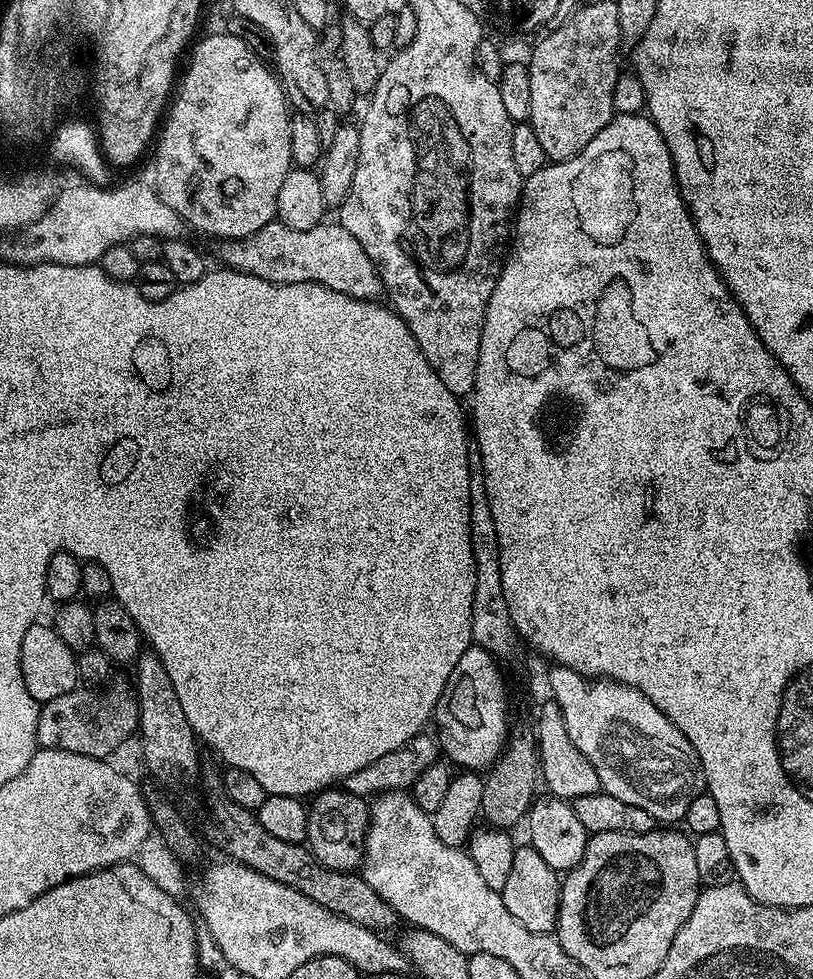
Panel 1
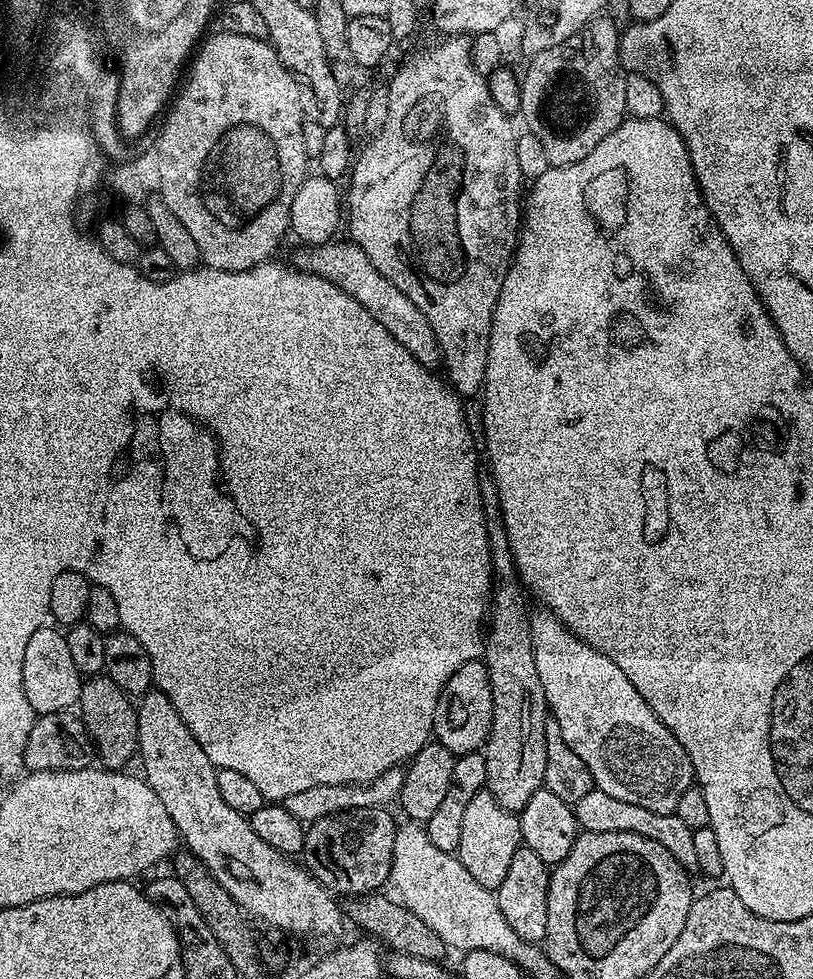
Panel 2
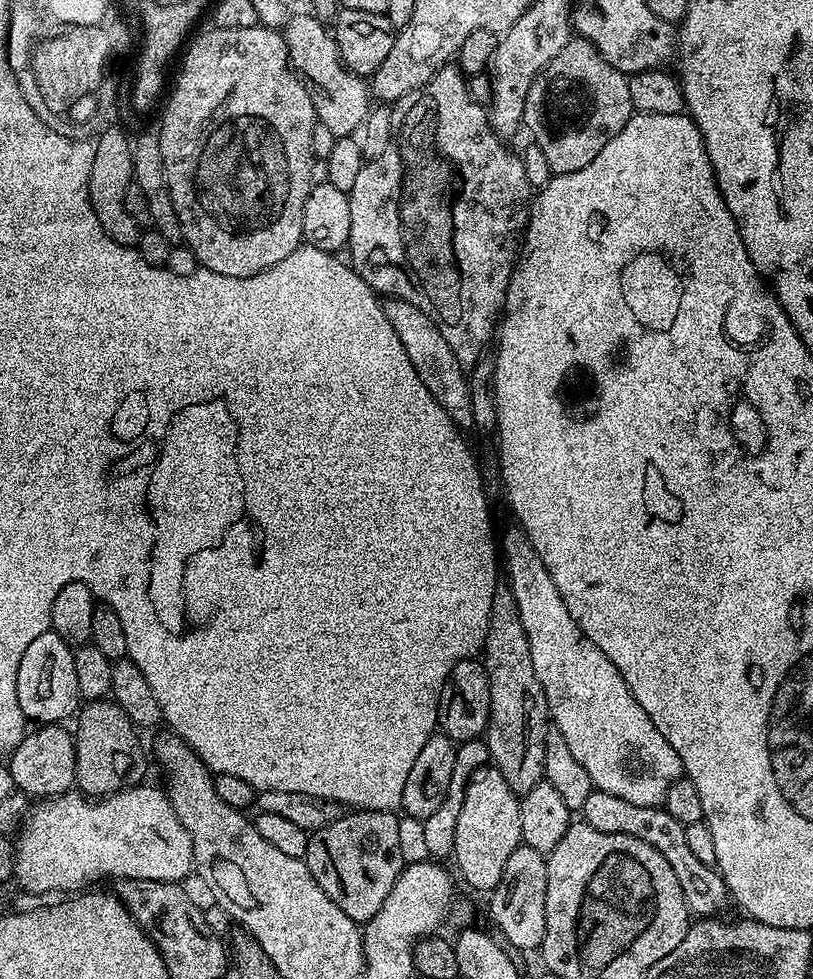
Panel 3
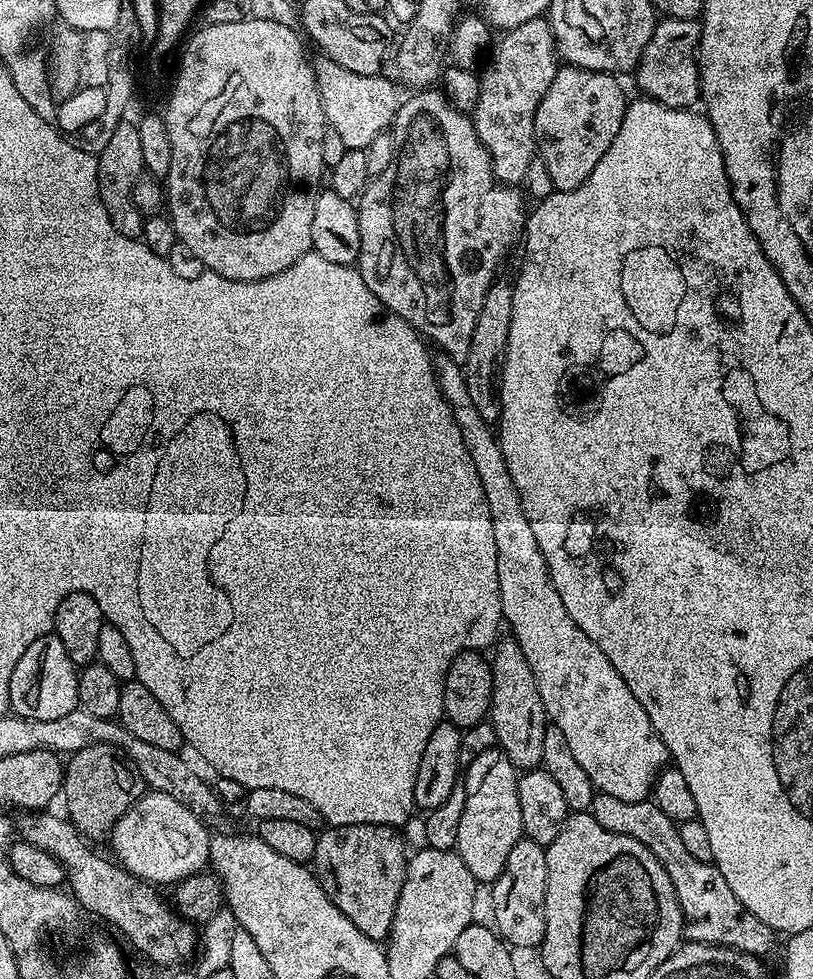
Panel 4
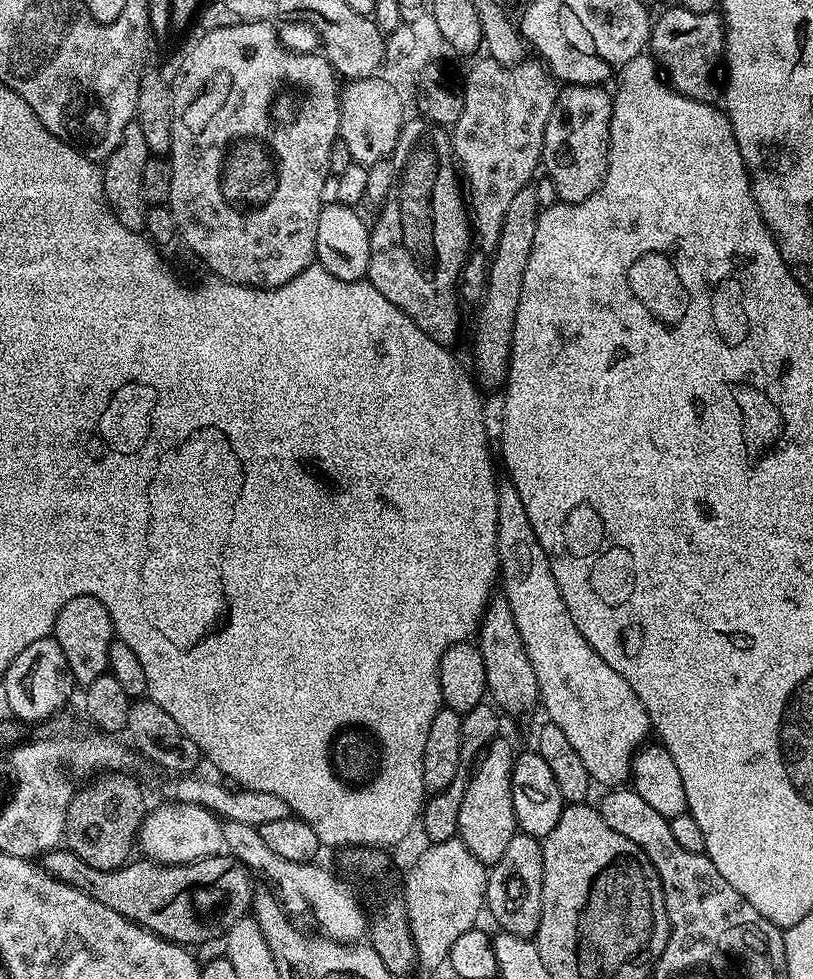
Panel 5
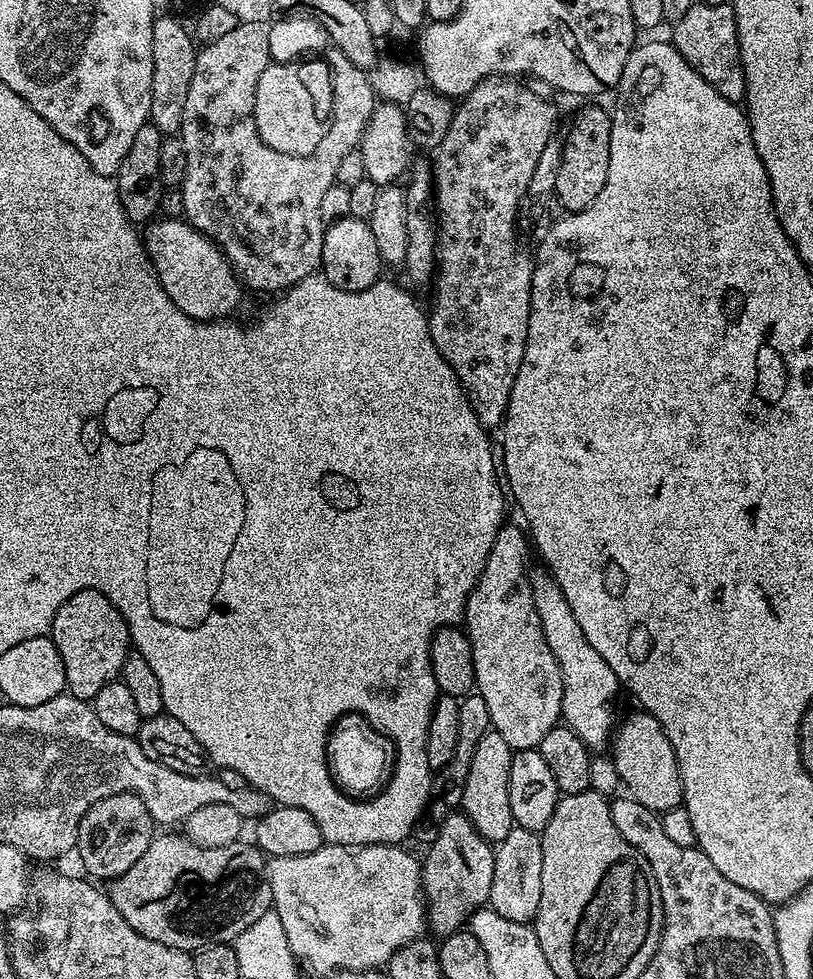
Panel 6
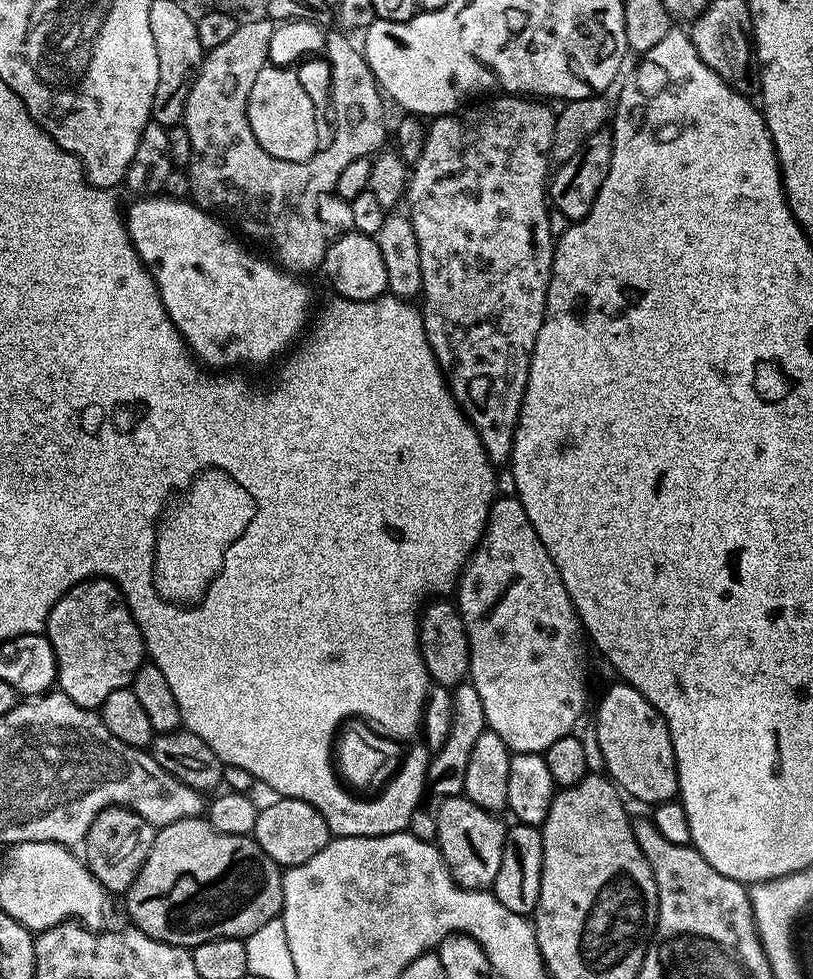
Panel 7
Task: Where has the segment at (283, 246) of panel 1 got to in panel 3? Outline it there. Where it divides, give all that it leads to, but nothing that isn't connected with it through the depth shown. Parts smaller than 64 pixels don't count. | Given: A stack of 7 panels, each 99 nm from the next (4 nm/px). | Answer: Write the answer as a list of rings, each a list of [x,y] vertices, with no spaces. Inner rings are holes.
[[[388,298],[383,301],[386,318],[390,318],[390,326],[394,326],[394,334],[398,334],[398,342],[406,350],[418,378],[422,378],[422,386],[434,394],[434,402],[450,414],[457,428],[468,430],[473,427],[471,416],[471,390],[466,369],[454,358],[454,350],[450,350],[450,342],[442,338],[442,330],[418,306],[405,300]]]

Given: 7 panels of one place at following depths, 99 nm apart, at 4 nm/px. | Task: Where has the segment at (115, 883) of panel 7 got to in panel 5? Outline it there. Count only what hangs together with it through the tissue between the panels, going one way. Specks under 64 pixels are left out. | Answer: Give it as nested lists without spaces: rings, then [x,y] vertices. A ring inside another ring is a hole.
[[[107,771],[85,783],[76,793],[66,810],[64,840],[66,846],[82,862],[98,870],[120,868],[133,855],[140,835],[140,823],[146,815],[144,792],[135,775]]]

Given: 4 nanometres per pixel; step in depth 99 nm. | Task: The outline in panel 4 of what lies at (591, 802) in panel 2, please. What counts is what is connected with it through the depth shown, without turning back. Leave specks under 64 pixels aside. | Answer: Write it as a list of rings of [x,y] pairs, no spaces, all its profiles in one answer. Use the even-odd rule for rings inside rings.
[[[597,792],[590,811],[598,826],[614,834],[634,838],[634,842],[642,842],[642,846],[646,846],[646,850],[650,850],[650,854],[662,862],[666,874],[670,874],[678,906],[684,915],[684,936],[691,943],[721,944],[727,948],[737,948],[739,952],[750,952],[753,956],[767,957],[774,939],[772,928],[744,909],[715,864],[698,862],[698,858],[686,851],[678,825],[666,818],[666,814],[662,814],[651,799],[622,802],[622,798],[614,798],[614,794]]]

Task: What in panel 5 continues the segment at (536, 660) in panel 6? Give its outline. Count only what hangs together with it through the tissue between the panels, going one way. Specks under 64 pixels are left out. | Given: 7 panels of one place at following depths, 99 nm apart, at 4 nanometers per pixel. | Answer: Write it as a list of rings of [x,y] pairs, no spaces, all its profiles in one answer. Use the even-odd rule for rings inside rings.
[[[502,598],[489,600],[487,608],[484,609],[478,629],[478,647],[486,670],[487,695],[491,703],[501,713],[509,712],[512,716],[520,716],[532,707],[537,707],[540,691],[534,676],[534,666],[530,664],[530,658],[526,654],[522,634],[518,634],[514,614],[510,614],[510,606]]]

